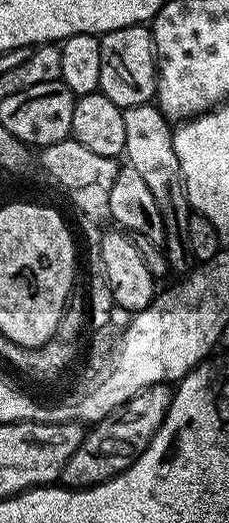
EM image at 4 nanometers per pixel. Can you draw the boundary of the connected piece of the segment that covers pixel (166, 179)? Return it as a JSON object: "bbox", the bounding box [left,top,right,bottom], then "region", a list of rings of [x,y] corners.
{"bbox":[123,103,194,275],"region":[[[149,103],[130,107],[124,110],[126,119],[126,147],[123,156],[127,164],[134,167],[146,182],[146,187],[154,194],[158,203],[158,211],[162,215],[164,224],[164,244],[162,246],[168,254],[168,268],[173,274],[187,275],[194,268],[194,258],[190,251],[190,215],[194,211],[188,203],[188,196],[184,190],[182,167],[178,154],[174,152],[174,129],[162,115],[159,105]]]}

